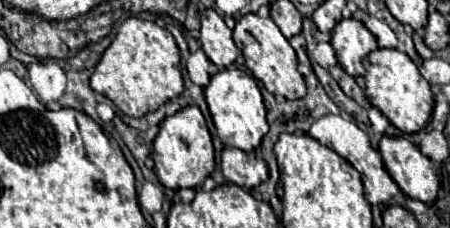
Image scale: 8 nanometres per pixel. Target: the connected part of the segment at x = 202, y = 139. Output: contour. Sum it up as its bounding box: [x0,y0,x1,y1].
[152,106,214,190]

